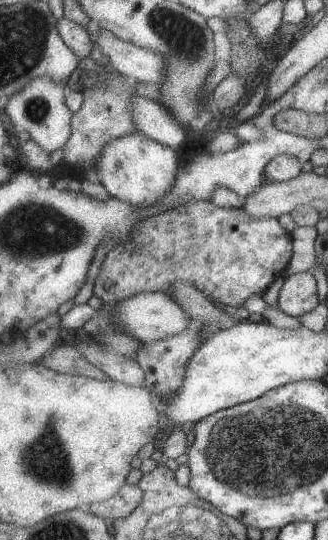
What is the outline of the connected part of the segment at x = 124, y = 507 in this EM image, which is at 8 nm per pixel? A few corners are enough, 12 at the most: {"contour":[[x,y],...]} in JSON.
{"contour":[[139,484],[87,509],[108,522],[130,516],[142,504]]}

